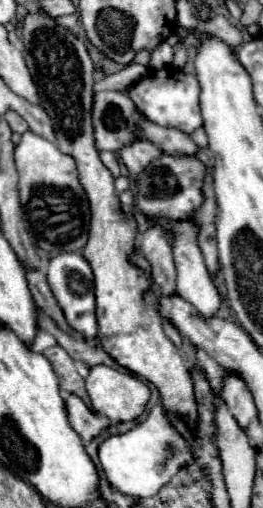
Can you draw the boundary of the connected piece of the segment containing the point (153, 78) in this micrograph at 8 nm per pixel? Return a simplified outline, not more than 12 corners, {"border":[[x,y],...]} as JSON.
{"border":[[177,69],[129,89],[153,123],[193,133],[203,125],[199,83]]}

